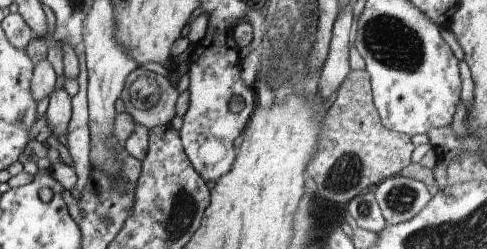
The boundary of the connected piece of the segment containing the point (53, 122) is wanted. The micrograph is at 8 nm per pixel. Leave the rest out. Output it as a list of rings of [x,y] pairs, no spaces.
[[[55,89],[49,95],[49,105],[46,110],[47,126],[53,131],[53,135],[66,147],[68,147],[68,127],[72,118],[72,95],[65,90]]]

